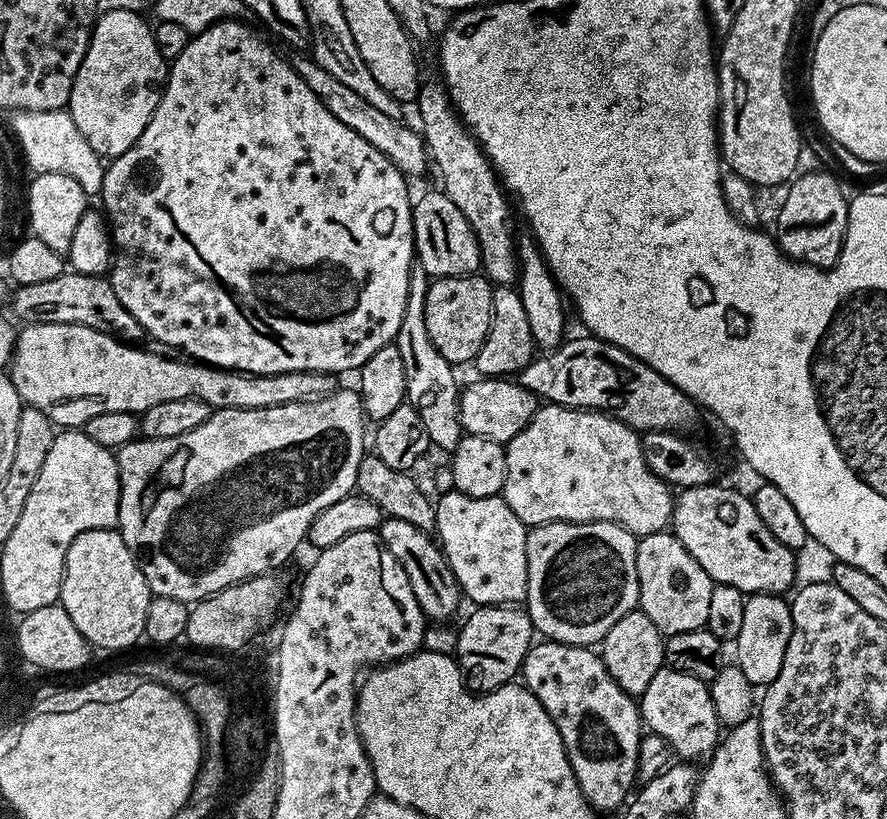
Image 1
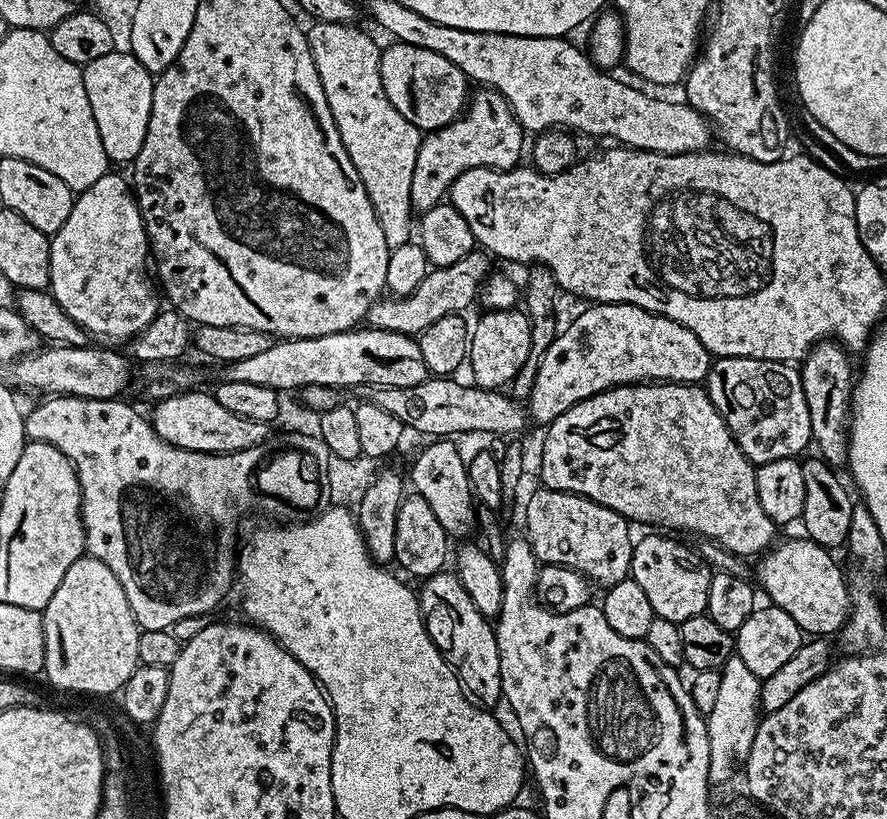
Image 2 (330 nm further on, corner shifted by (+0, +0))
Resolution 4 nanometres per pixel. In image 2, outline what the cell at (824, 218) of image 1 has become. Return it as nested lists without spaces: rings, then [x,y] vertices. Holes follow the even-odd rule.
[[[829,338],[812,345],[802,363],[799,365],[802,378],[802,394],[806,394],[806,410],[810,410],[810,430],[812,431],[812,444],[817,448],[819,459],[825,460],[828,467],[840,470],[848,462],[848,441],[850,439],[850,413],[852,410],[852,389],[854,387],[854,368],[849,353],[837,341]]]

